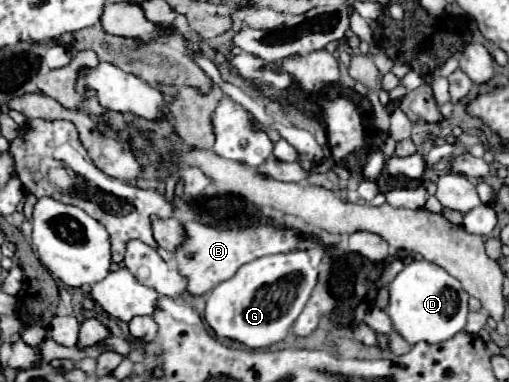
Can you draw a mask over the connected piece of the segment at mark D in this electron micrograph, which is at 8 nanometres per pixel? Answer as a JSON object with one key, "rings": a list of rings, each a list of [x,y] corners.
{"rings":[[[414,260],[404,266],[404,270],[388,286],[388,292],[390,306],[384,312],[390,316],[394,330],[412,346],[418,342],[440,344],[462,332],[466,326],[468,294],[454,276],[428,260]]]}

